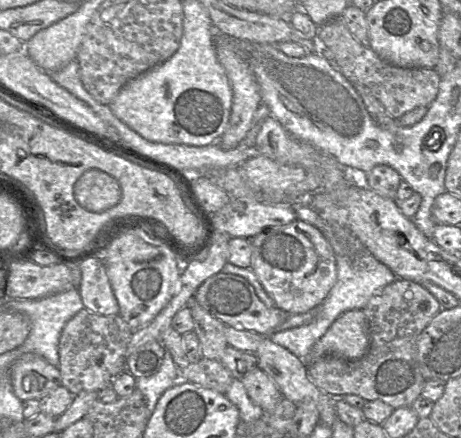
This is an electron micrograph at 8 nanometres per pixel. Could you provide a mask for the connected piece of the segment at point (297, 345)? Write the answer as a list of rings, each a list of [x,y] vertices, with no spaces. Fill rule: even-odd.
[[[296,205],[294,208],[297,219],[315,226],[330,243],[336,258],[337,280],[320,305],[304,314],[288,315],[281,325],[265,336],[270,336],[272,342],[285,347],[296,357],[307,359],[314,344],[342,313],[349,310],[363,310],[373,296],[398,278],[391,269],[376,260],[368,251],[363,249],[351,252],[347,249],[337,239],[333,228],[309,205]]]

